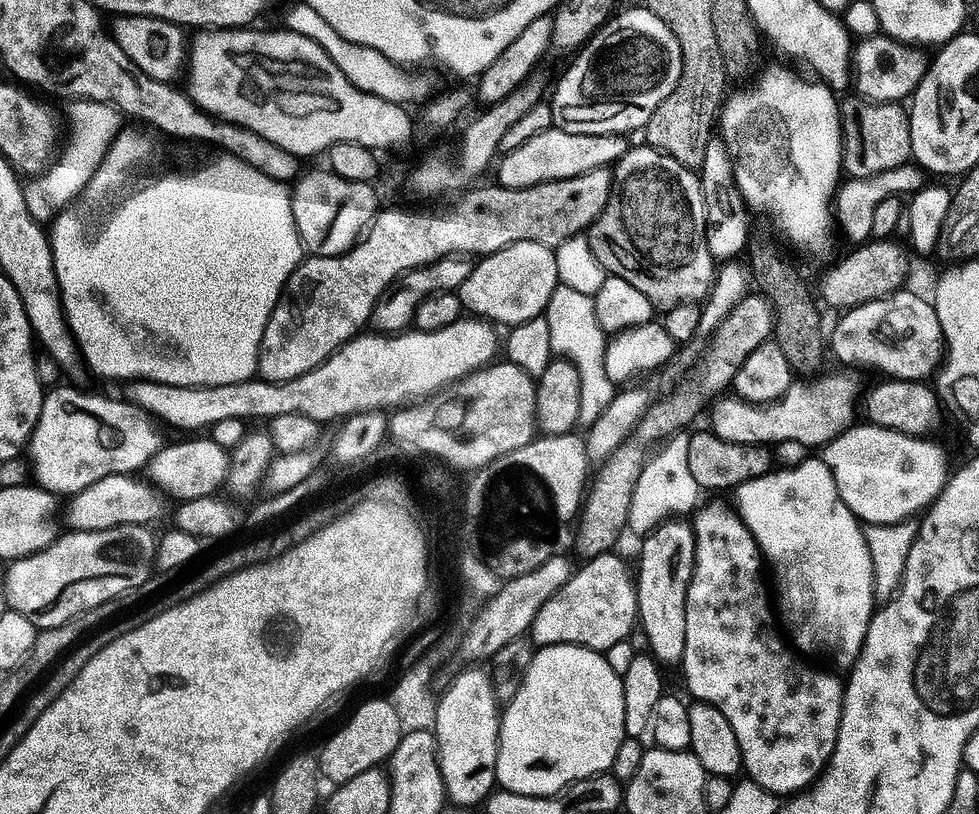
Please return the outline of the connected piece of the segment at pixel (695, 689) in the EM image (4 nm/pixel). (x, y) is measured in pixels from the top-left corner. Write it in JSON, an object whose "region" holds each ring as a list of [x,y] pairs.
{"region":[[[720,504],[704,506],[694,516],[696,568],[686,598],[686,648],[682,671],[692,691],[691,699],[716,707],[726,716],[741,746],[746,774],[764,770],[766,776],[770,776],[784,772],[784,764],[810,764],[812,756],[808,756],[808,742],[804,738],[808,726],[816,728],[820,700],[838,700],[838,690],[846,690],[845,681],[803,664],[799,660],[801,657],[786,643],[785,637],[776,633],[778,620],[775,615],[768,619],[768,624],[766,620],[762,624],[762,618],[766,618],[764,606],[770,599],[770,588],[764,585],[766,561],[760,547],[756,545],[751,530],[731,507],[723,508]]]}

